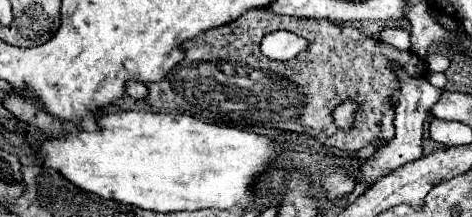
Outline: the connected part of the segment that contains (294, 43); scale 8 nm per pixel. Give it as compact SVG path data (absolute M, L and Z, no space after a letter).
M275 31L263 37L261 41L261 51L265 57L273 59L273 61L289 61L293 59L297 53L305 51L307 43L305 39L291 35L289 31Z

